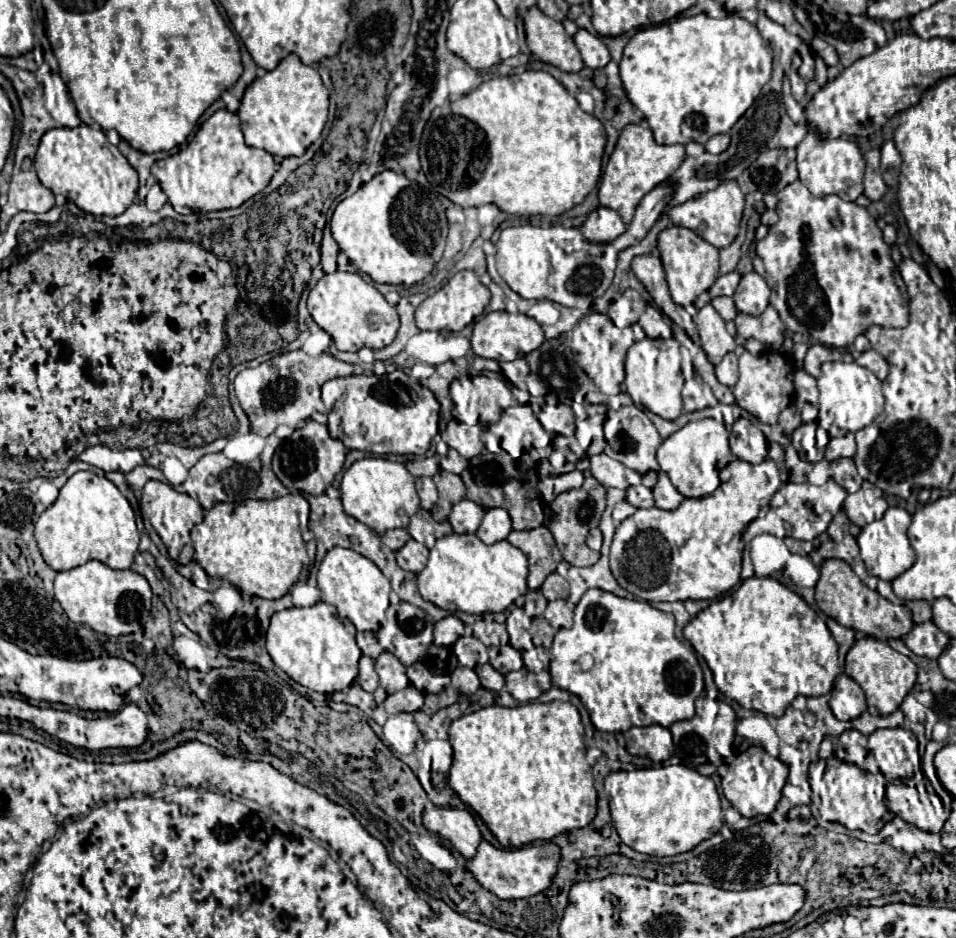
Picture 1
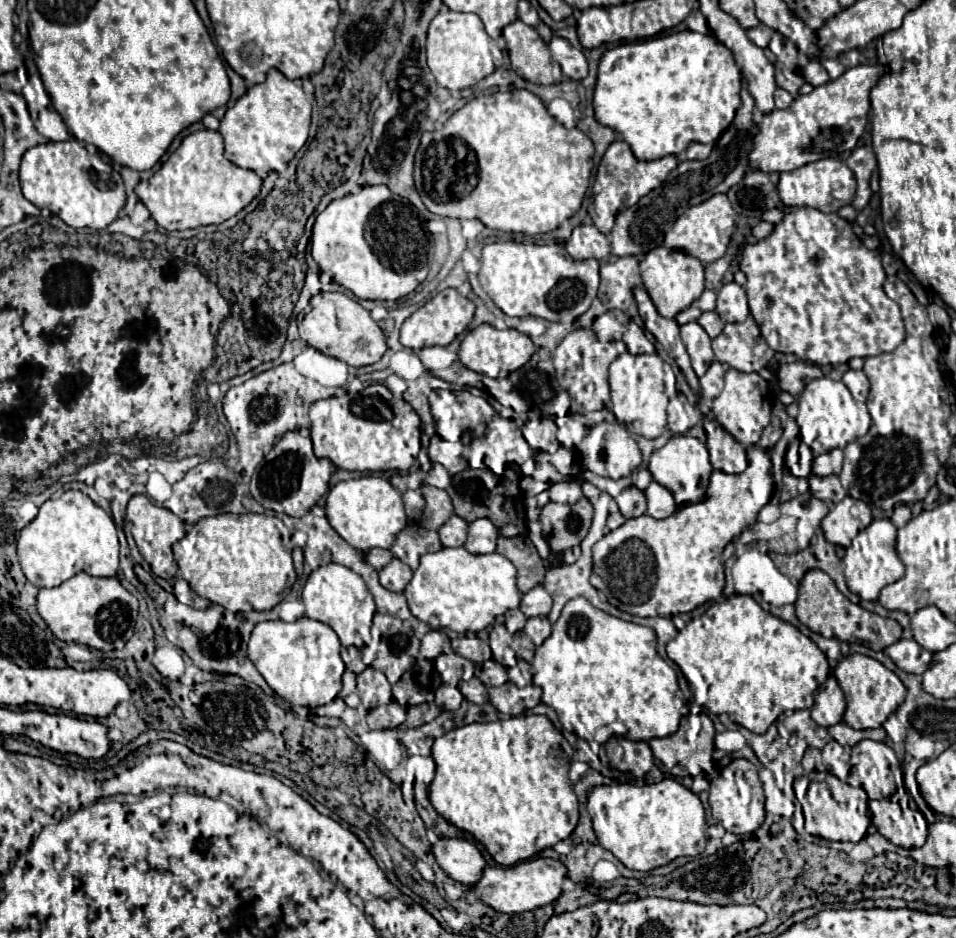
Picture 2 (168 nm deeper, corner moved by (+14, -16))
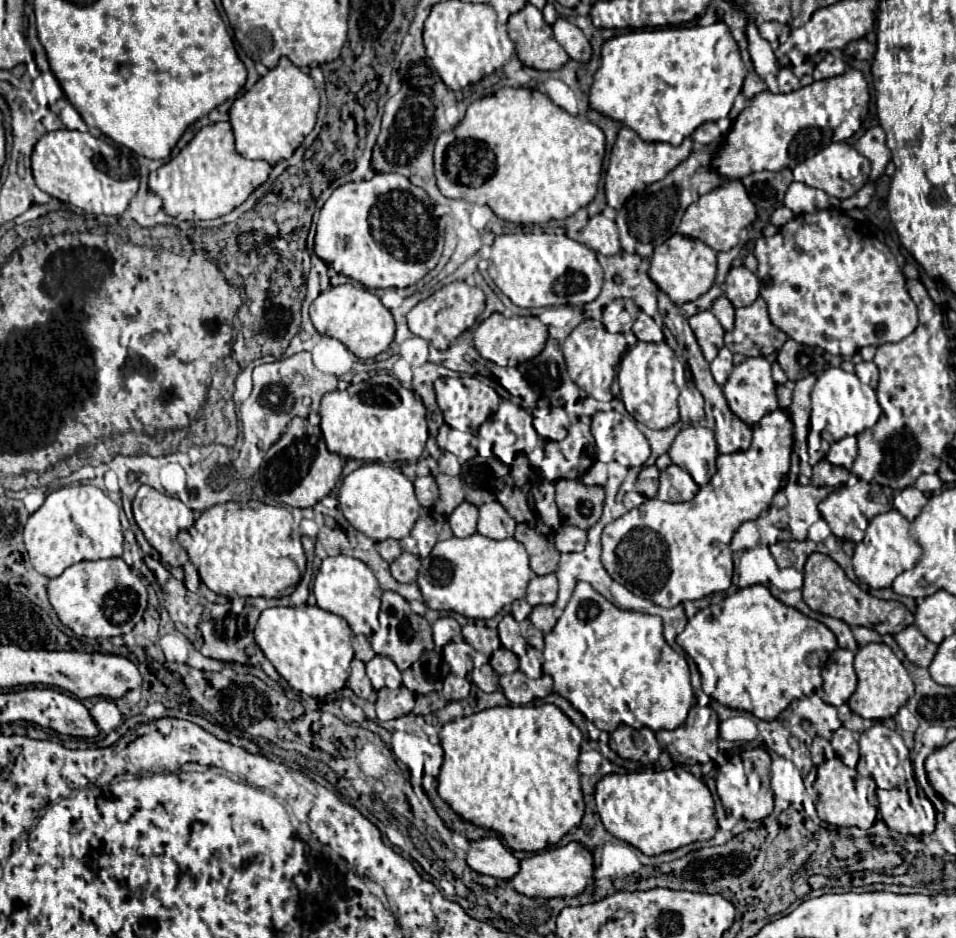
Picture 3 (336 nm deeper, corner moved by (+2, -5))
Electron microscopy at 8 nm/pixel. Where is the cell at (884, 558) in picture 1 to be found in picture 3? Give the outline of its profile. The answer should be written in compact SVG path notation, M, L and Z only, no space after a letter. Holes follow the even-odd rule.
M891 509L869 521L865 539L855 545L853 569L859 581L867 583L873 589L883 589L883 587L891 587L893 579L899 573L913 569L919 557L921 557L921 547L909 537L909 521L897 509Z

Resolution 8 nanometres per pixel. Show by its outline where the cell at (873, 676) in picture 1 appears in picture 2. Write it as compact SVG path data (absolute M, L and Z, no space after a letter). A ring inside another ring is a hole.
M863 654L845 656L835 666L833 676L837 678L837 682L847 698L847 710L843 714L843 722L855 730L879 728L889 718L889 714L897 710L897 706L905 700L905 694L907 694L907 688L891 670L887 670L881 662L877 662L869 656L863 656Z

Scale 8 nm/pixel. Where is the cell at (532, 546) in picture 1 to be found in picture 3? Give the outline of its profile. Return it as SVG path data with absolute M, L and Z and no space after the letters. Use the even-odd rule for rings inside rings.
M541 519L517 525L515 539L525 545L531 557L531 569L537 575L555 573L559 565L559 551L553 543L553 531Z

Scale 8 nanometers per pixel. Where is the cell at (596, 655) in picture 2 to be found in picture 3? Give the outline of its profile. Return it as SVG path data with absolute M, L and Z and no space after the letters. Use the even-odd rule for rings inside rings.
M577 583L563 615L557 619L557 625L545 635L543 657L543 673L551 675L555 681L553 691L571 701L571 705L593 721L597 729L607 733L621 723L649 727L653 731L675 729L685 721L689 707L695 701L687 659L677 655L663 639L661 617L621 609L599 595L589 583Z

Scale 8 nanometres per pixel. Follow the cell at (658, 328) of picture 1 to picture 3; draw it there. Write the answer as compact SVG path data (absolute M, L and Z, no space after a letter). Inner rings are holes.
M639 311L637 321L633 323L633 333L639 341L653 341L653 343L661 343L663 341L663 333L661 327L643 311Z

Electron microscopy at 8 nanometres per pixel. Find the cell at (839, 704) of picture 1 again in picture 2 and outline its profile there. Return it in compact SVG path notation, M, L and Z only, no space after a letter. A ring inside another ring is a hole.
M833 676L815 692L815 706L811 708L811 718L823 726L835 726L843 720L845 714L845 696Z

